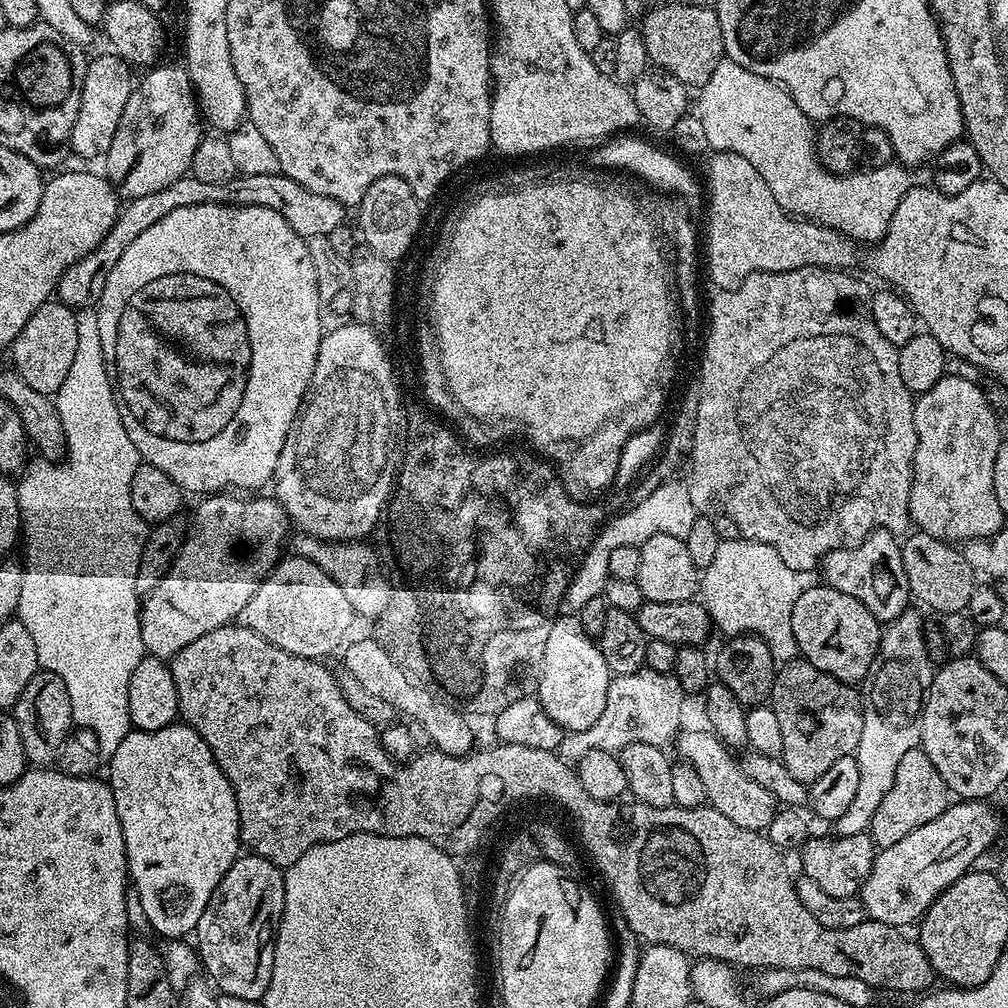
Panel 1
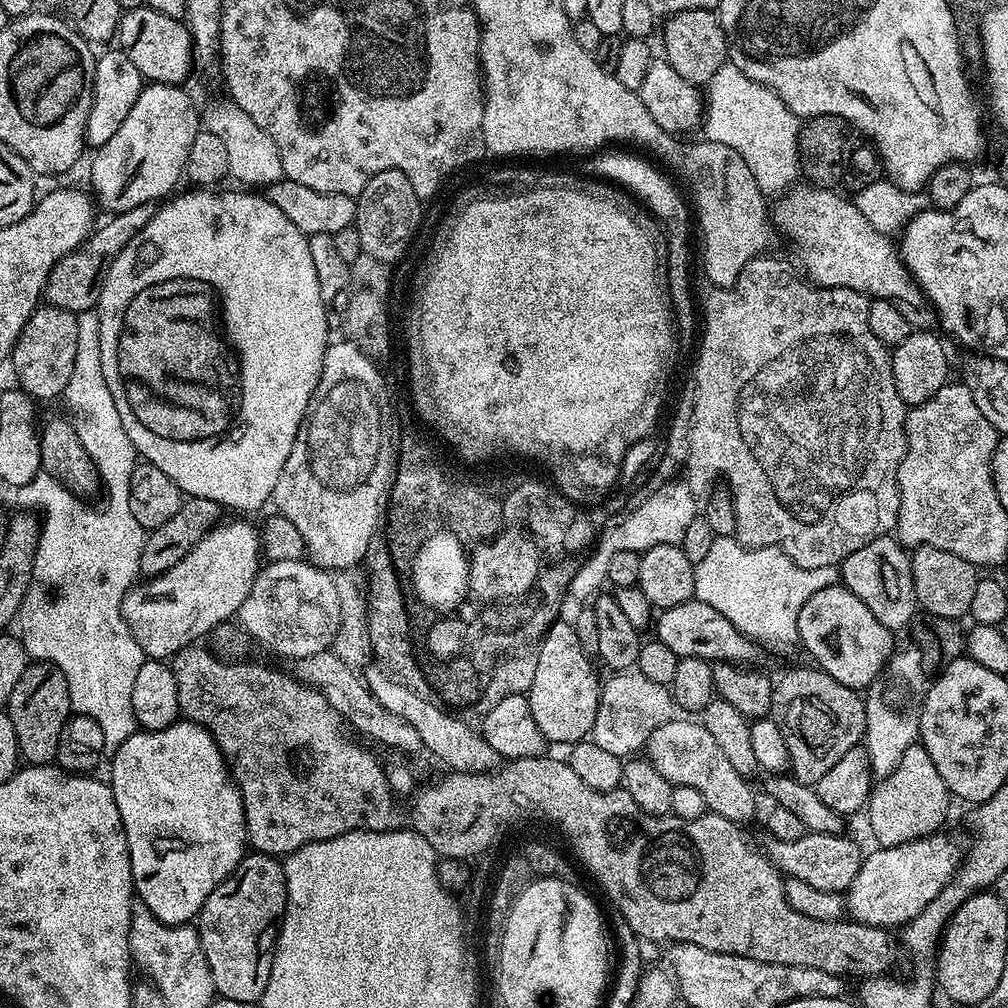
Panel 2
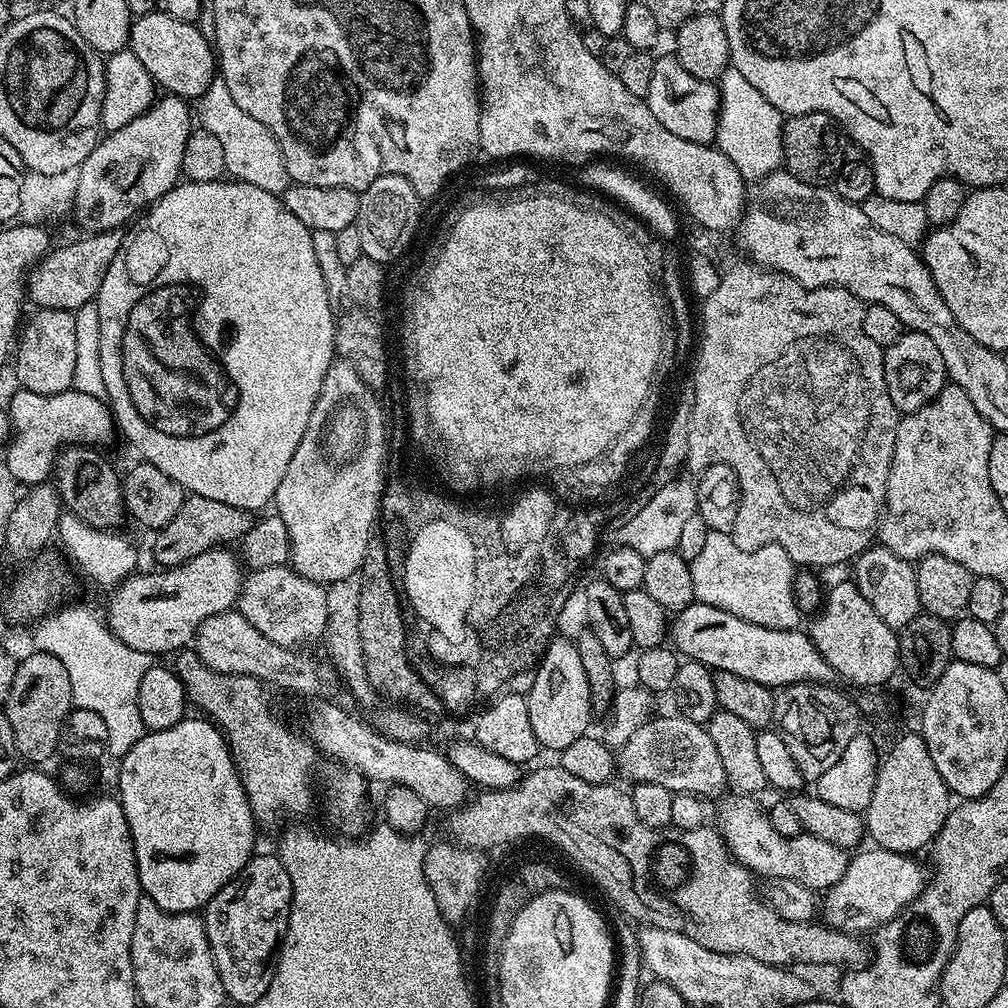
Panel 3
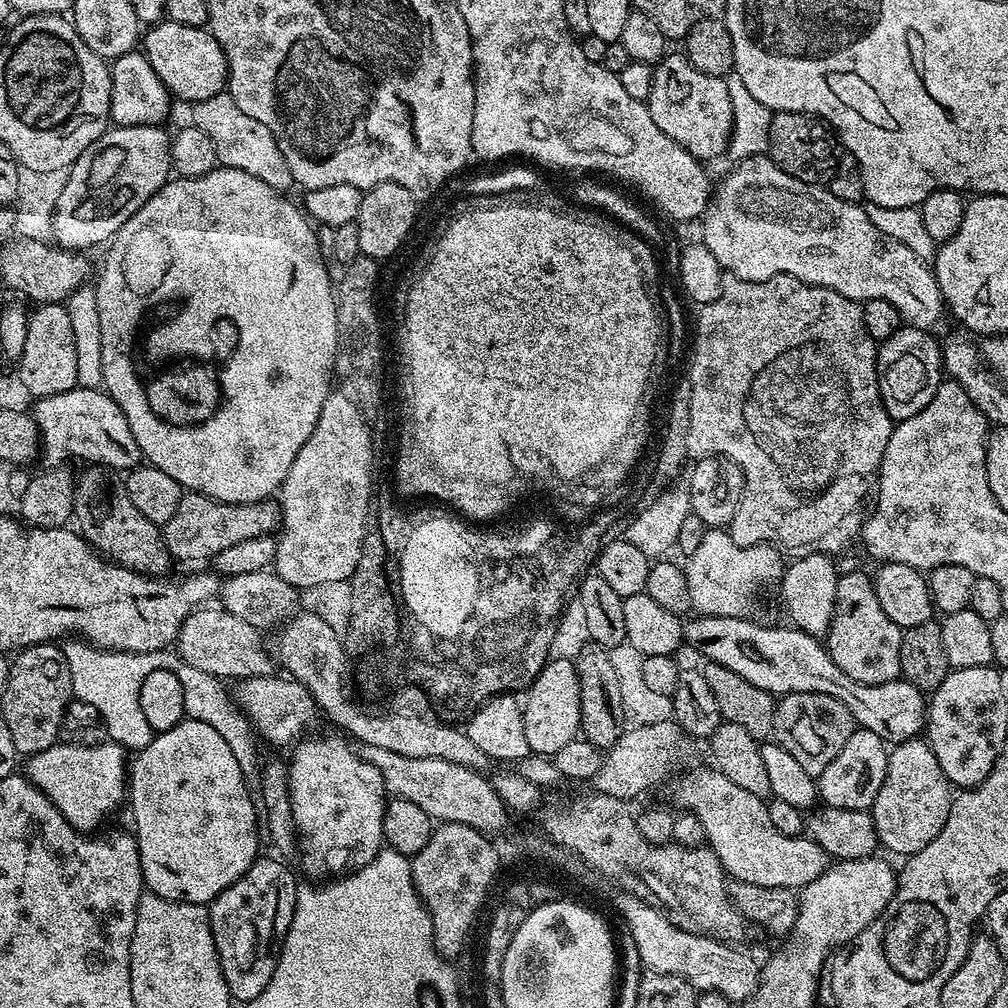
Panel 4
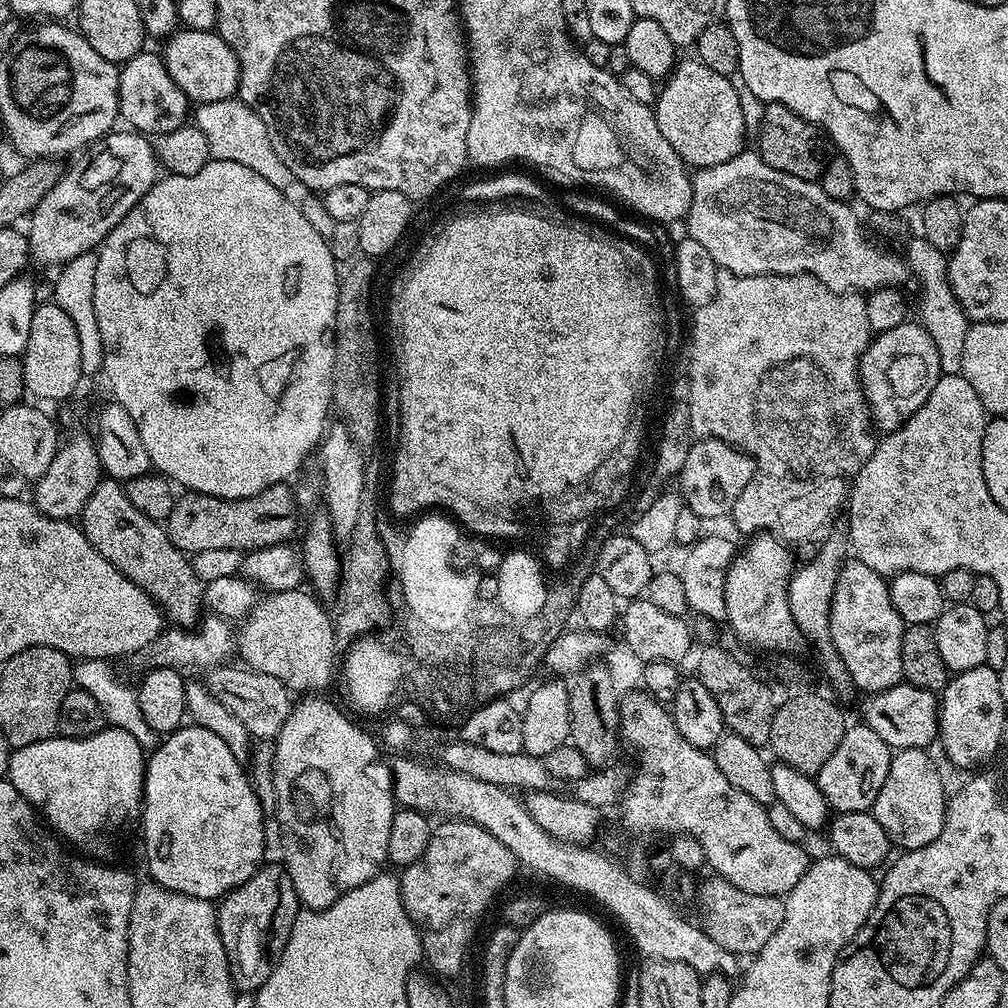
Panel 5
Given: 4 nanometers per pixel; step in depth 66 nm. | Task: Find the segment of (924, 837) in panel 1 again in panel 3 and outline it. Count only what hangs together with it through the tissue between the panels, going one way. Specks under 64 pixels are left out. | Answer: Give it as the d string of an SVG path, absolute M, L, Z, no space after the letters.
M875 846L866 848L849 859L846 874L842 874L836 885L823 893L822 920L830 928L841 928L853 934L871 933L895 918L924 891L926 868L924 872L915 855Z

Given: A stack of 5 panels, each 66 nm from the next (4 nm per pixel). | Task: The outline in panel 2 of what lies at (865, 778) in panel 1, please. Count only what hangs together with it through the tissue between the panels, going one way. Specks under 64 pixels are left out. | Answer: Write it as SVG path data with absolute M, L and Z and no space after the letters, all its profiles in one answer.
M911 646L897 647L878 679L863 693L866 726L862 747L868 751L873 777L889 776L902 754L906 754L906 750L919 741L925 691L926 673L918 650Z

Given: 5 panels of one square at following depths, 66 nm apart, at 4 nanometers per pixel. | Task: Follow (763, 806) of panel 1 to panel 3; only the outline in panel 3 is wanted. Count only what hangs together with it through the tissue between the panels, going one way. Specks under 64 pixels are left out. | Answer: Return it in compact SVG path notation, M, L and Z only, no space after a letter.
M656 714L645 721L618 748L616 767L619 775L624 775L632 784L655 782L658 786L666 786L666 790L673 794L719 797L728 783L726 770L722 768L722 758L718 758L718 750L714 742L710 742L707 727L698 722L690 722L690 718L679 714Z

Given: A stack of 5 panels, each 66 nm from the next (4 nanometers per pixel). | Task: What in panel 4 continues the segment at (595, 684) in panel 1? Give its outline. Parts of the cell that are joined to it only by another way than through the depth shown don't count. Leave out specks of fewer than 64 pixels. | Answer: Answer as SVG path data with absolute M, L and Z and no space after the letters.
M549 659L545 667L537 674L537 678L526 688L528 697L523 697L524 725L526 726L526 742L529 753L538 756L555 757L566 742L577 739L580 732L580 679L576 673L576 665L572 660Z

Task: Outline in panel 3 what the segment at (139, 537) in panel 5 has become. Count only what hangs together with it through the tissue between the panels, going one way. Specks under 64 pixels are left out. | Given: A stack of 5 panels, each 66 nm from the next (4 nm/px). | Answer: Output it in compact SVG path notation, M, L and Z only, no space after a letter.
M65 446L56 455L56 467L54 469L54 486L60 493L63 507L71 515L77 516L82 522L93 524L96 528L115 529L120 519L125 519L124 485L121 473L116 473L116 468L103 456L103 451L92 446Z

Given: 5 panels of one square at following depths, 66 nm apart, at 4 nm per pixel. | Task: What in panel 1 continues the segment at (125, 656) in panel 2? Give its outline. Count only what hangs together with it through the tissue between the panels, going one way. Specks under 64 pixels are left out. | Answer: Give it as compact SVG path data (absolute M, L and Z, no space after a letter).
M81 308L76 312L78 322L78 346L74 349L74 362L66 373L66 382L56 391L54 397L56 409L62 422L64 437L68 443L66 455L63 460L53 462L43 458L36 458L36 461L29 463L23 469L18 480L16 493L18 494L18 506L20 507L20 522L22 525L22 548L24 544L24 577L22 578L22 594L18 601L16 616L26 626L30 638L34 640L34 650L38 650L38 662L41 669L46 672L58 674L62 682L66 682L66 694L70 694L70 706L72 707L73 725L90 730L94 738L98 738L100 755L110 758L122 738L133 731L132 719L130 718L130 674L134 674L134 666L142 662L146 655L142 634L140 633L140 609L142 607L141 597L136 591L136 579L138 578L138 566L142 558L142 546L146 542L150 528L144 523L144 519L134 510L134 502L130 500L130 486L134 482L134 474L139 470L142 463L134 442L130 442L130 434L126 434L126 426L122 426L122 418L118 414L116 395L112 389L112 383L106 370L106 358L102 354L102 338L98 334L98 314L95 308Z

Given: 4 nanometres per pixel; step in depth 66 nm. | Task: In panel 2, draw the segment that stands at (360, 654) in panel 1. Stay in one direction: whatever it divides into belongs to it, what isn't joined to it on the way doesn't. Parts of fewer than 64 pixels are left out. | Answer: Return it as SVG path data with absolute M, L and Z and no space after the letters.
M379 666L365 667L362 673L365 687L376 694L382 706L391 713L398 714L418 730L425 749L429 753L432 751L445 764L445 769L453 772L491 772L501 767L502 757L498 754L498 750L494 750L494 746L490 746L488 739L479 731L464 727L464 724L453 720L450 711L441 707L435 699L414 694Z

